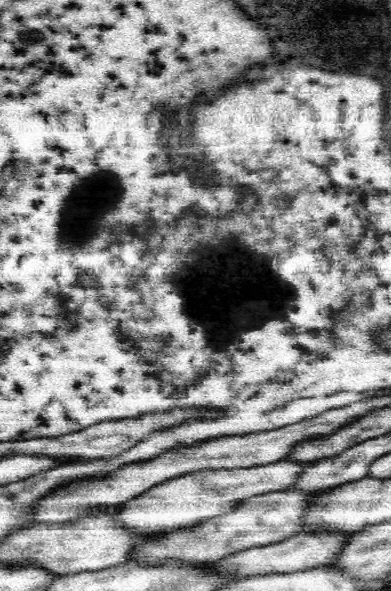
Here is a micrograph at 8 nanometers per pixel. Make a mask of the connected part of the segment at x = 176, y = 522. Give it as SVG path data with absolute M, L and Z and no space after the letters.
M282 460L249 468L195 471L165 481L119 505L116 522L130 530L160 532L190 526L196 521L230 513L238 501L274 491L286 491L298 481L308 462Z

